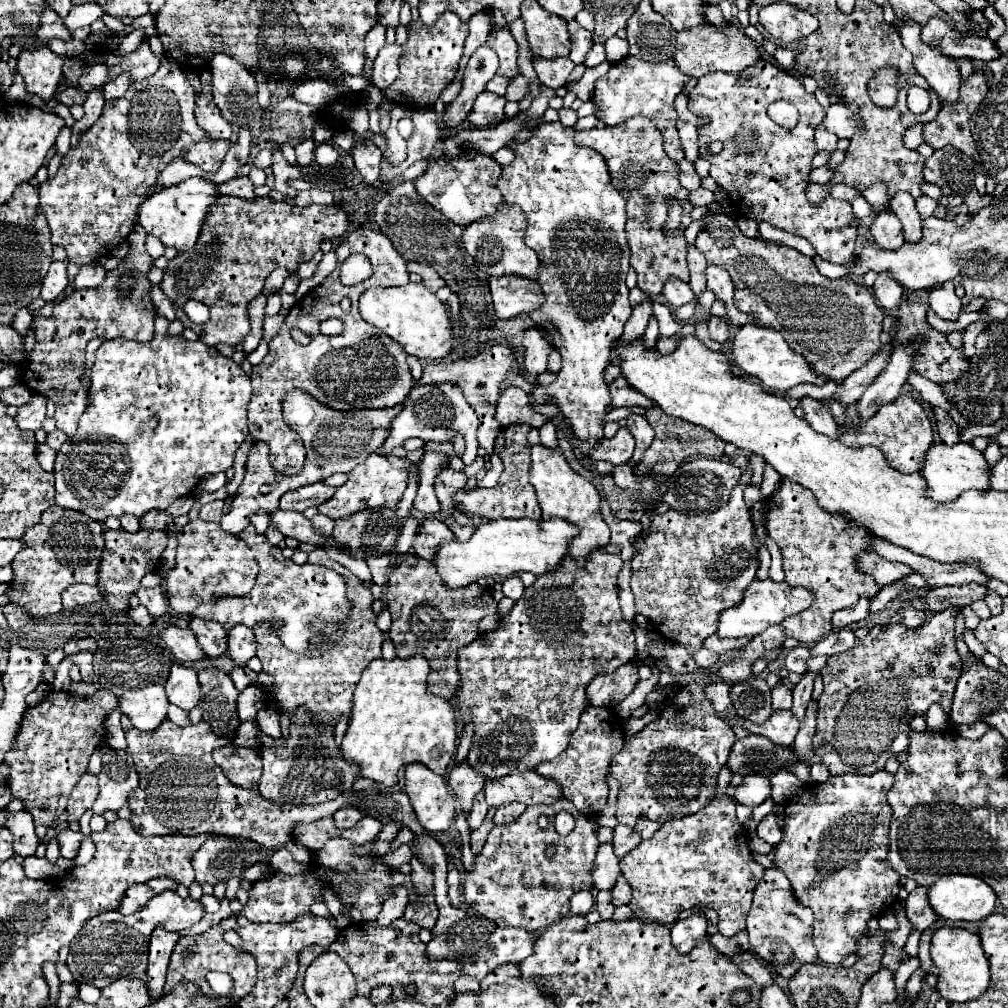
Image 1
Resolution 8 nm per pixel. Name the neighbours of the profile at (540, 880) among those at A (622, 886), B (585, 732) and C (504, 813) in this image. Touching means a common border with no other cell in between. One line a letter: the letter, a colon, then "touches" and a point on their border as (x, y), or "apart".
A: apart
B: touches (577, 808)
C: touches (514, 819)

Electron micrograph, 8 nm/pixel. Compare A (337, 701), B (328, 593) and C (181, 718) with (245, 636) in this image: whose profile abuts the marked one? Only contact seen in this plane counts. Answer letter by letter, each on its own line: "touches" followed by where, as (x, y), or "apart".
A: touches (256, 641)
B: touches (242, 624)
C: apart

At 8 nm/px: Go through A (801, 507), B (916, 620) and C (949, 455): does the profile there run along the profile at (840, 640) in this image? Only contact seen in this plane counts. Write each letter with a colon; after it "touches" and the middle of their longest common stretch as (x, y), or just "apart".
A: touches (822, 637)
B: apart
C: apart

